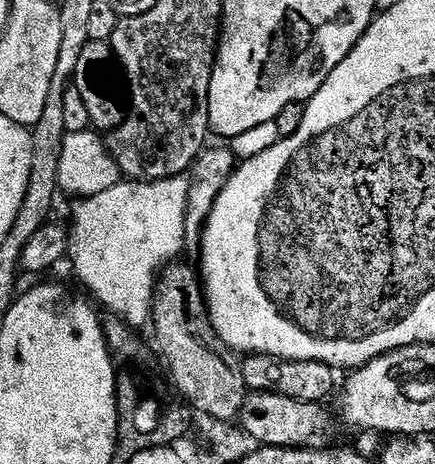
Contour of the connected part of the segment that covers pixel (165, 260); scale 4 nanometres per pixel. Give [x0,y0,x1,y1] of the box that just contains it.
[70,176,190,328]

